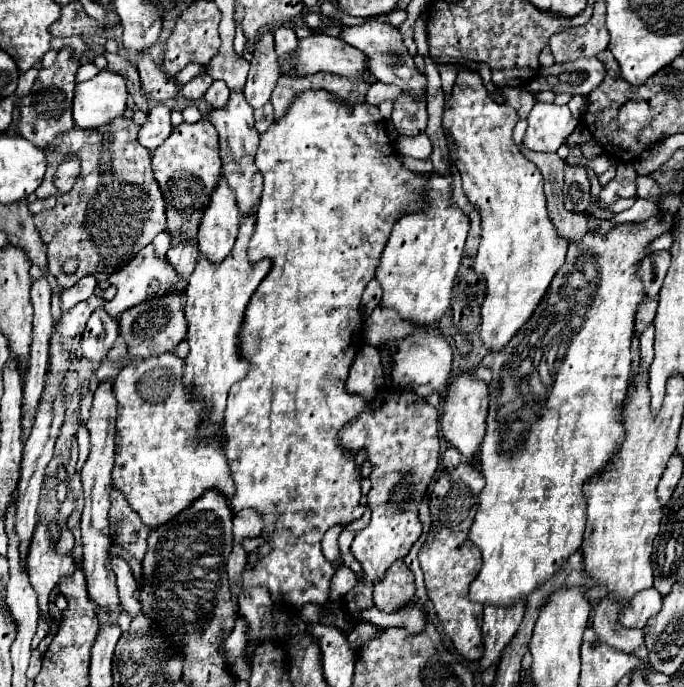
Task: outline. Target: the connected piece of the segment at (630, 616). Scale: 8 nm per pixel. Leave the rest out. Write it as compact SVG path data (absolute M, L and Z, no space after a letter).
M647 589L631 597L631 601L619 613L619 623L627 629L643 629L649 617L657 615L661 609L661 595L657 589Z

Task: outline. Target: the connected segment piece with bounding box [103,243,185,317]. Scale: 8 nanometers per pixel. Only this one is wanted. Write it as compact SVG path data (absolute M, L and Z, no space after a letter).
M151 243L147 247L143 247L143 251L139 251L121 271L113 273L109 281L111 281L111 285L117 287L115 299L107 301L103 307L111 317L117 317L125 309L131 309L143 301L151 301L155 297L165 297L167 293L183 293L185 291L185 281L179 277L179 273L175 273L175 269L171 269L167 257L159 257L155 253L155 247Z

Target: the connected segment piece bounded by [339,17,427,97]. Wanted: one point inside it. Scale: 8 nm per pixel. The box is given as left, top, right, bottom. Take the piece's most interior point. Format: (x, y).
(389, 61)

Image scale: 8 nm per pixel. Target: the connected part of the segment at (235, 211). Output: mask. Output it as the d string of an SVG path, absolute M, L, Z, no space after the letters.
M221 177L215 193L211 195L211 205L207 207L207 213L203 213L203 221L197 233L199 251L203 257L219 263L231 253L237 239L239 217L241 213L235 195L231 193L227 181Z

